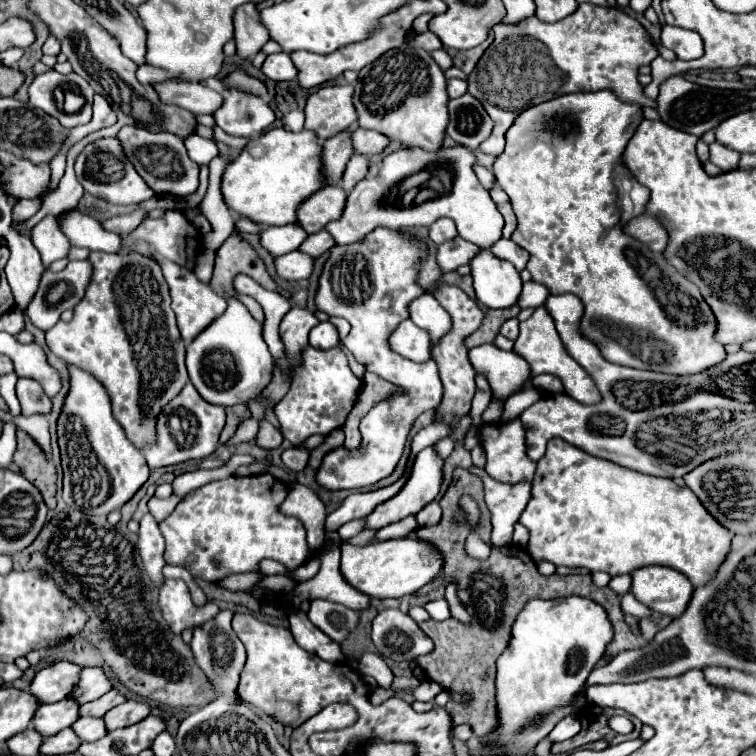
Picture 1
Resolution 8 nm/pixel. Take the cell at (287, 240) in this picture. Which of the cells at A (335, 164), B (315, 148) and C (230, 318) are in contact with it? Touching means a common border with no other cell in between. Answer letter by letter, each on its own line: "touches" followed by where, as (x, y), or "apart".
A: apart
B: touches (279, 225)
C: apart

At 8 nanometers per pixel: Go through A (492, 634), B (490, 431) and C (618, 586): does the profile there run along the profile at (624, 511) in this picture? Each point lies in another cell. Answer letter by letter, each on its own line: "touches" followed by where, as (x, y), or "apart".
A: touches (530, 555)
B: touches (534, 472)
C: touches (620, 574)

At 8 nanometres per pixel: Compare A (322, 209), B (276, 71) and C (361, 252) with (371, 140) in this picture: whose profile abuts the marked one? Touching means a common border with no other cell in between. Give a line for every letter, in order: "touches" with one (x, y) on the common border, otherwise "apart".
A: apart
B: apart
C: apart

